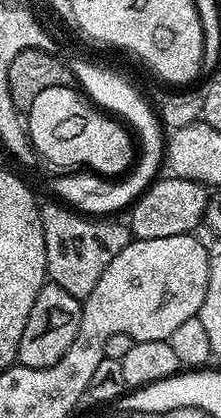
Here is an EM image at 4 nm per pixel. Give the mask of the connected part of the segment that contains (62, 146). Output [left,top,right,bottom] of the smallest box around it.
[27,83,129,173]

